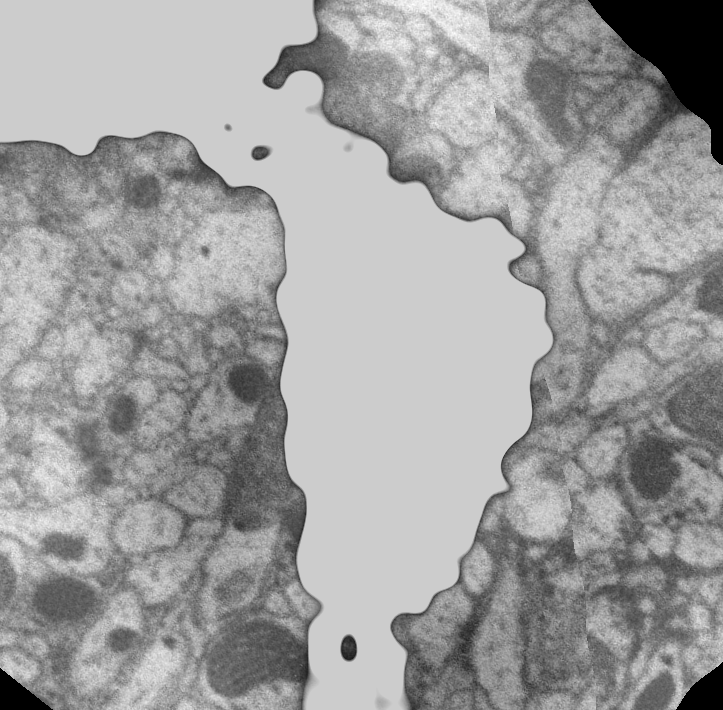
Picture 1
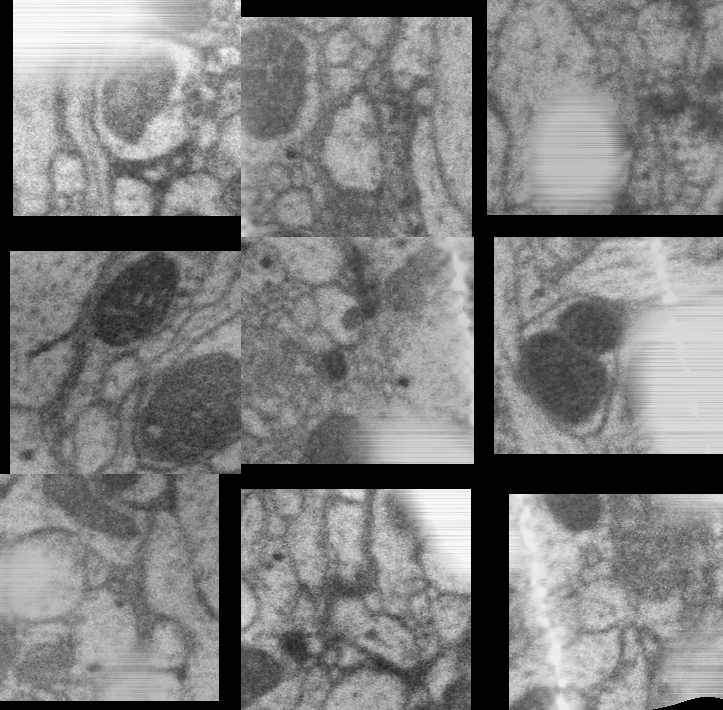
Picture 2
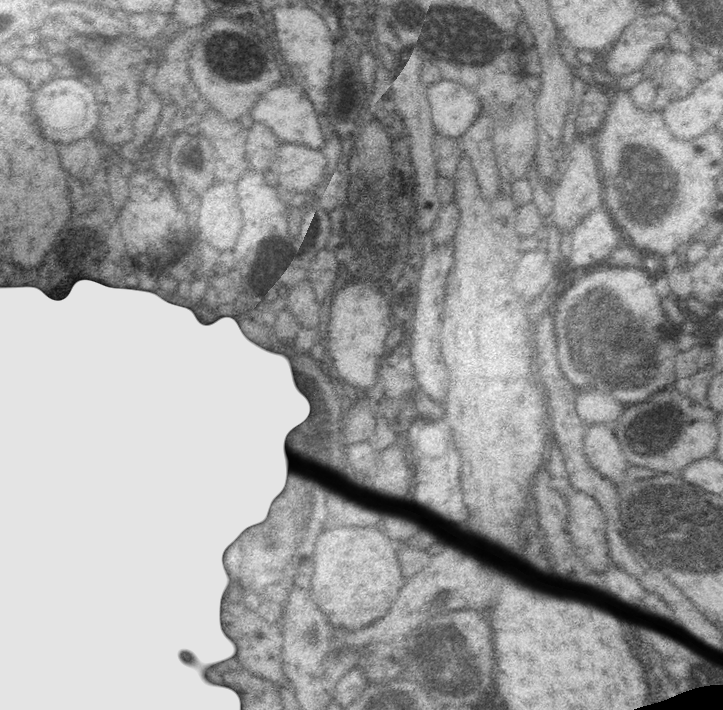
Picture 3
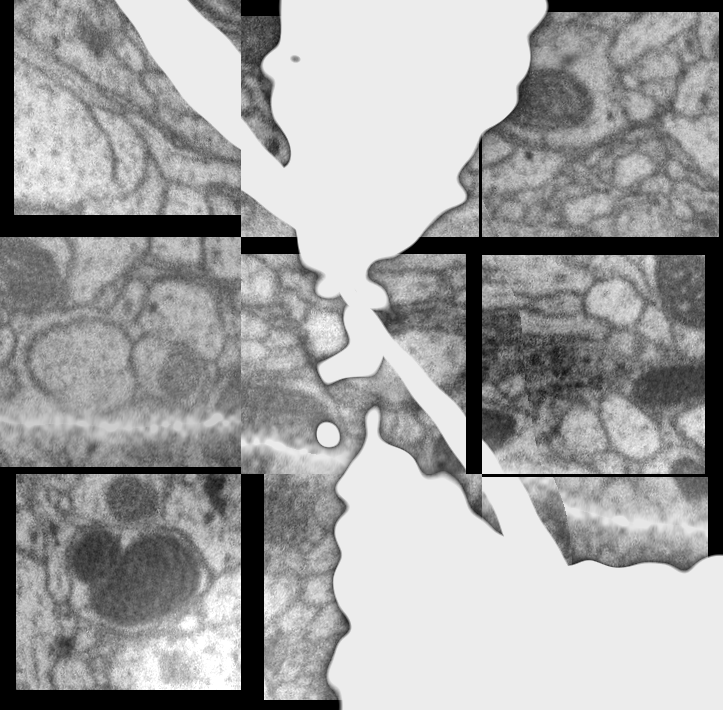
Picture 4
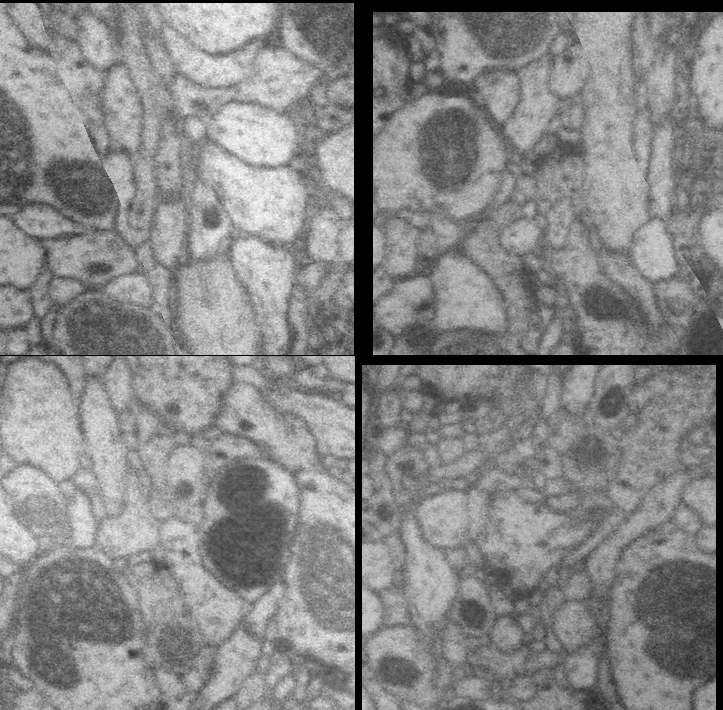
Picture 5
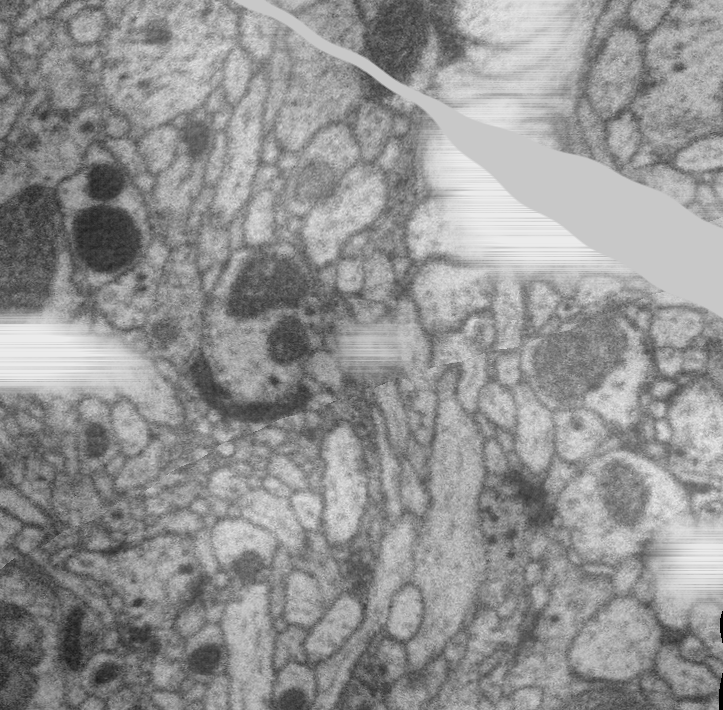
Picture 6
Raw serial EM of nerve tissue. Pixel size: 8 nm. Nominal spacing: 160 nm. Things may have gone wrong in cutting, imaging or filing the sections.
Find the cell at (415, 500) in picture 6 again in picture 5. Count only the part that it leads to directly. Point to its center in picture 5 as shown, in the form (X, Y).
(643, 135)

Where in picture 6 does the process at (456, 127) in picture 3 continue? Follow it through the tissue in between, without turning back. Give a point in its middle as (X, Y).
(406, 611)

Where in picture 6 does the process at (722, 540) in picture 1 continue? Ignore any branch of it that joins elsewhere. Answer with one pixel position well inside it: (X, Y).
(675, 327)

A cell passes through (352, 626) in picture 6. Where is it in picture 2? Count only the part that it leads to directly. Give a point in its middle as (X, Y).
(594, 657)

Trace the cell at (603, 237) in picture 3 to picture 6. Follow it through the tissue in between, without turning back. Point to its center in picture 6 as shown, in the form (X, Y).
(575, 432)

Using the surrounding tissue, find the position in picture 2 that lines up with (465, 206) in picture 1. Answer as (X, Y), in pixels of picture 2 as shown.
(103, 660)

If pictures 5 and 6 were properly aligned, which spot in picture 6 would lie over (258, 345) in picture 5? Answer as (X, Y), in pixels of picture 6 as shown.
(418, 392)

